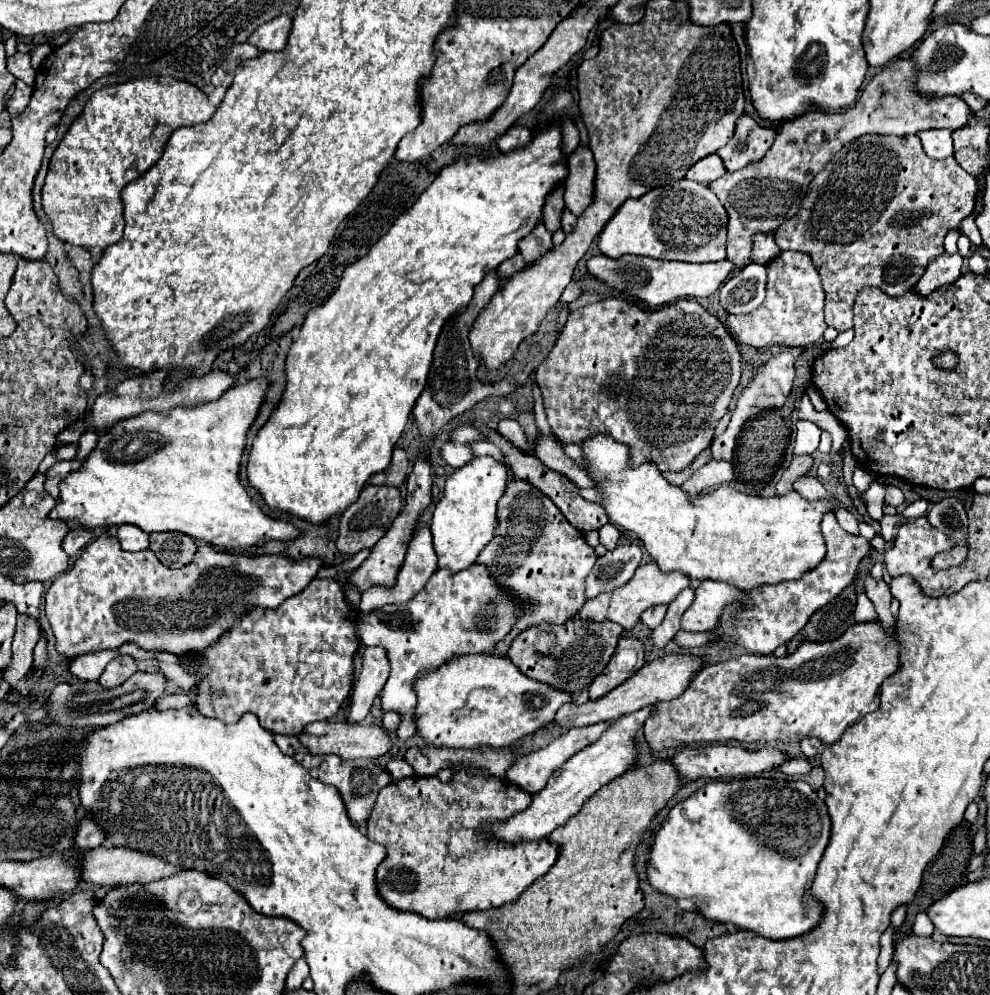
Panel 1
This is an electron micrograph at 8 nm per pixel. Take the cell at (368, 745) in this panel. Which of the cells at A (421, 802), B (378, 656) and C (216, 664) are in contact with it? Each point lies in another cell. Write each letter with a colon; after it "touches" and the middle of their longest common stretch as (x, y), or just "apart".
A: apart
B: touches (354, 722)
C: touches (310, 723)

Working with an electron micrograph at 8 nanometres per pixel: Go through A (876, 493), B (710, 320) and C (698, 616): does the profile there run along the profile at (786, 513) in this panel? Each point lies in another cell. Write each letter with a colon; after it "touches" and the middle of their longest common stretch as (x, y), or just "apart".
A: apart
B: touches (627, 445)
C: touches (720, 581)

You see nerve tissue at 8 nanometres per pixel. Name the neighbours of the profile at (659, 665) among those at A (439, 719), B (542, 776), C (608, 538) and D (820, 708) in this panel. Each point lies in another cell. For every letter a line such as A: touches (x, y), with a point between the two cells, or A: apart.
A: touches (559, 708)
B: touches (589, 725)
C: apart
D: touches (683, 690)

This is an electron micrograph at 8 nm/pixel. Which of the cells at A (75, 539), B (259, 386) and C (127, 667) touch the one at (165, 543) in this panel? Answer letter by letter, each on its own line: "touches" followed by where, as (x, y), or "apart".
A: apart
B: touches (174, 531)
C: apart

